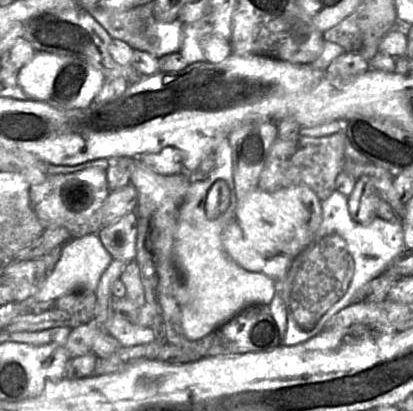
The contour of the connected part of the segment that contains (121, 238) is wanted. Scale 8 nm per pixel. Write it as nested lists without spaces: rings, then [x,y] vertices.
[[[132,211],[117,222],[102,226],[98,237],[112,259],[127,264],[135,258],[137,229],[137,214]]]

